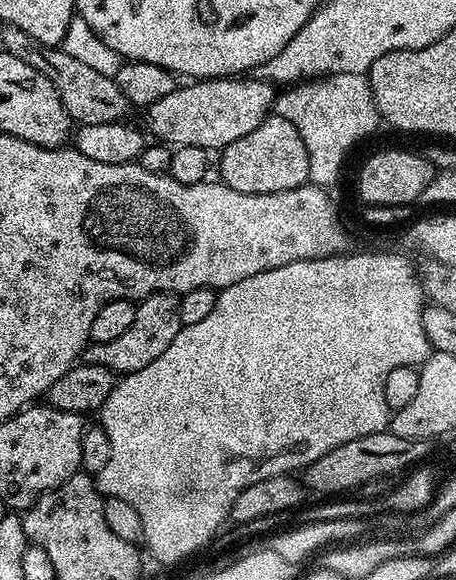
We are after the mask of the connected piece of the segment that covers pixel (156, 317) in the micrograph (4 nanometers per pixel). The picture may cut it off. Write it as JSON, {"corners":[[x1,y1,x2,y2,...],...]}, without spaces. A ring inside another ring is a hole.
{"corners":[[156,291,151,296,145,296,143,300,137,301,136,322,132,322,128,331,120,334,120,338,113,342,87,344,81,359,87,364,108,366,116,374,144,370,148,362,156,362,156,358,160,358,160,354,164,354,168,346,172,346,172,338,176,338,176,334,182,329,178,302,179,297,172,292]]}

